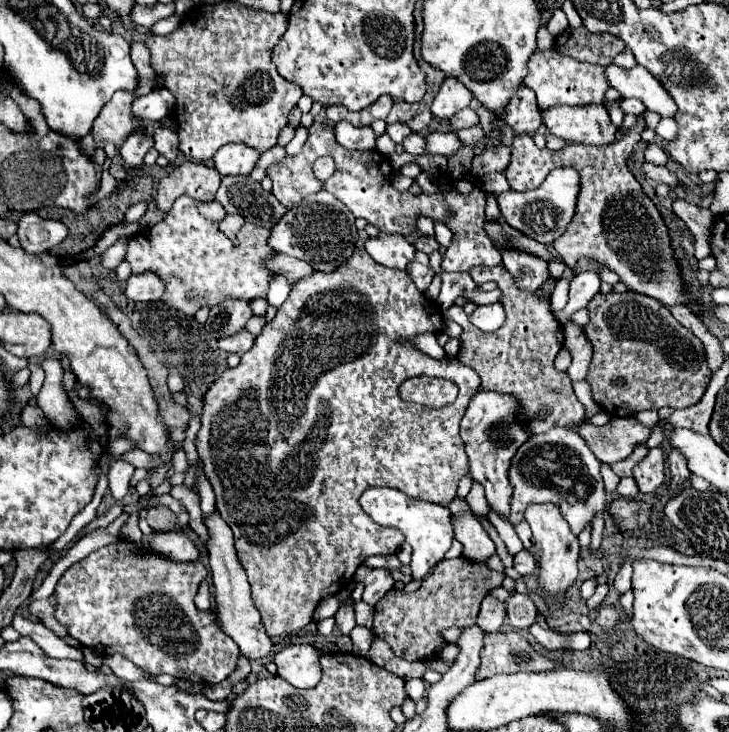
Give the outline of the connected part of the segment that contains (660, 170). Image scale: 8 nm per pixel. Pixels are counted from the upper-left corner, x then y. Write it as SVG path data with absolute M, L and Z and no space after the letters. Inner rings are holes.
M644 161L644 163L642 163L642 171L644 171L644 175L646 175L648 179L652 179L652 181L656 181L656 183L666 183L666 185L670 185L672 189L680 183L680 181L676 179L676 175L670 173L666 167L656 165L656 163L650 163L650 161Z

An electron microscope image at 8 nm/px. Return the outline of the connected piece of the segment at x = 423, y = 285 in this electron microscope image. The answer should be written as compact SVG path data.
M416 251L414 255L414 261L410 261L410 265L406 267L408 275L412 277L414 285L420 289L420 291L426 291L432 277L434 277L434 269L430 267L430 261L428 261L428 255L422 253L422 251Z

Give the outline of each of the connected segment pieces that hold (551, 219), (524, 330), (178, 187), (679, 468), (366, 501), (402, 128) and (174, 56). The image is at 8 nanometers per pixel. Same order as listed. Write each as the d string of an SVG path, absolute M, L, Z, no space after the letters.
M554 169L548 173L548 177L544 179L544 183L534 189L534 191L514 191L508 189L504 193L500 193L498 205L502 211L502 217L508 225L512 225L514 229L522 231L524 235L540 241L540 243L552 243L556 241L568 227L568 223L574 217L574 209L576 209L576 197L580 191L580 181L578 181L578 173L574 173L574 169Z
M474 267L472 277L478 281L496 281L502 289L500 301L506 307L506 323L494 331L484 333L476 329L464 313L462 307L452 305L444 309L444 317L450 321L456 321L464 329L460 335L462 349L458 359L464 365L474 367L474 371L480 375L482 383L480 389L492 389L502 393L514 393L522 403L522 417L526 419L526 425L532 429L532 433L544 433L552 427L566 427L572 429L574 425L584 421L584 407L574 395L572 381L566 373L560 373L554 369L554 357L564 345L564 329L554 319L550 311L550 303L538 299L538 293L552 293L554 281L548 279L536 293L526 293L514 285L514 279L506 269L500 267Z
M184 161L158 183L154 201L156 207L166 213L180 195L188 195L202 203L214 201L218 185L220 185L220 173L216 169L204 163Z
M672 449L668 455L668 469L672 475L672 489L676 489L680 483L684 483L690 475L688 467L686 467L686 459L682 457L682 453L678 453L678 449Z
M370 487L370 489L366 489L366 493L360 497L360 505L378 525L394 527L394 529L404 533L406 543L414 549L412 563L410 563L414 579L424 579L426 573L436 563L440 563L444 559L446 551L452 545L454 527L452 527L452 521L450 521L452 515L450 515L448 507L434 505L430 501L418 501L414 497L406 497L402 491L390 489L390 487Z
M392 123L392 125L388 125L388 127L386 127L386 133L390 135L390 139L392 139L394 143L402 143L402 139L404 139L406 135L410 135L412 131L410 131L410 127L408 127L408 125Z
M222 1L214 5L198 5L184 15L176 31L165 36L151 34L146 39L146 47L152 55L152 67L162 77L164 87L176 97L174 119L178 125L180 151L186 157L210 161L222 145L232 141L242 141L258 151L266 151L276 145L290 109L302 97L302 89L292 81L286 81L270 59L272 47L280 41L286 27L288 19L282 13L274 15L262 9L252 9L240 1Z

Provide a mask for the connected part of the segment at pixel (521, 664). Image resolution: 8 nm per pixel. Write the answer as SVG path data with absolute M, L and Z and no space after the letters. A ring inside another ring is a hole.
M494 633L488 635L482 647L480 667L476 679L486 679L492 675L510 675L520 671L554 671L564 665L540 655L520 633Z

